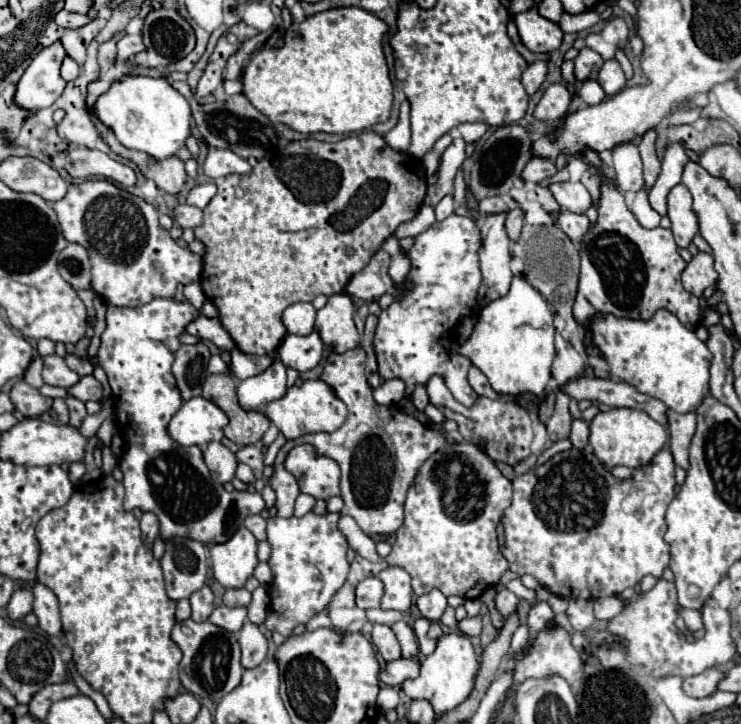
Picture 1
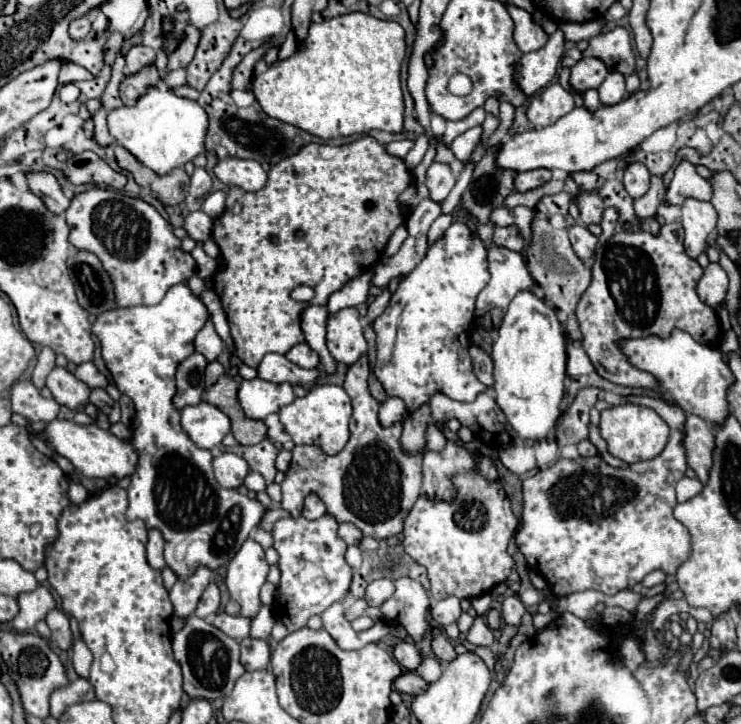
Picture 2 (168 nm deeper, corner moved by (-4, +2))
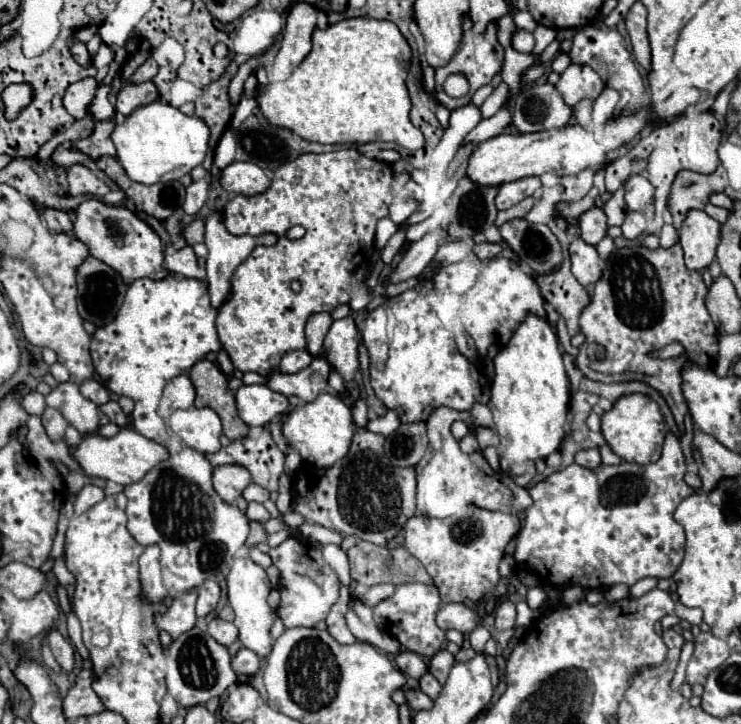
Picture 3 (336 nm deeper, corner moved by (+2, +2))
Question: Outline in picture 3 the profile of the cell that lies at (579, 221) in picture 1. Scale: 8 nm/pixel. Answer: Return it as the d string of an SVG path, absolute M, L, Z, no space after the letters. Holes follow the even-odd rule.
M577 239L569 247L571 253L571 269L577 281L583 287L591 287L601 279L601 265L599 265L599 255L597 249L587 245L583 239Z

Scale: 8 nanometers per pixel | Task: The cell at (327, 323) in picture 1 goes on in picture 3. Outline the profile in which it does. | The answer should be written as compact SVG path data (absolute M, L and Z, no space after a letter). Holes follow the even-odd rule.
M345 317L345 319L333 321L329 333L325 335L323 349L331 367L337 369L337 373L345 381L351 381L355 377L355 371L359 369L357 347L359 347L359 331L353 319Z

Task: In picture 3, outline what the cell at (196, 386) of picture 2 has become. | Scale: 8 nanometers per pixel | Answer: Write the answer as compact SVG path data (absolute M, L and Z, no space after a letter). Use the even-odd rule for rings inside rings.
M179 375L165 385L161 403L157 407L157 415L167 419L175 409L189 409L193 401L195 401L195 389L191 379L187 375Z

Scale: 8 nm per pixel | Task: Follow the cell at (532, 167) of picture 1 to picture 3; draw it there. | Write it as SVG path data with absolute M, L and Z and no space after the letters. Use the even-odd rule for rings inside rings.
M525 177L519 181L505 183L499 187L495 205L497 205L497 209L509 209L509 207L517 205L519 201L523 201L525 197L531 197L539 187L541 187L539 177Z

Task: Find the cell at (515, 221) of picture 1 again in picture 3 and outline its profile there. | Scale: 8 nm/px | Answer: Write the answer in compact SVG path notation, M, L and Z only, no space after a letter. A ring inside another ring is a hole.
M479 243L473 247L473 253L477 259L493 259L501 253L501 245L499 243Z

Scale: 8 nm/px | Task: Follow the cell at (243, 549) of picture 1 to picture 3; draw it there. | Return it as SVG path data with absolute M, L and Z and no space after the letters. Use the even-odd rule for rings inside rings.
M249 557L237 559L227 575L227 589L229 589L229 605L235 611L235 627L239 629L239 641L243 647L255 651L261 659L265 659L271 653L273 639L271 639L271 627L275 621L275 611L269 607L267 597L271 593L271 583L267 579L267 573L263 567L255 565Z

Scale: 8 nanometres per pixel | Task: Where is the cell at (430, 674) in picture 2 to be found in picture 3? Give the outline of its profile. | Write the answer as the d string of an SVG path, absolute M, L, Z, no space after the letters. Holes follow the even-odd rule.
M425 673L425 675L419 679L419 685L421 685L421 691L427 693L433 701L437 699L437 693L441 693L441 685L439 685L439 681L437 681L431 673Z

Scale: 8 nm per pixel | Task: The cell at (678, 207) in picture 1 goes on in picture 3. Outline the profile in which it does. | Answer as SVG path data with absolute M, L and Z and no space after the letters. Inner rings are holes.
M689 211L679 231L685 251L685 265L691 271L705 271L715 261L715 249L721 241L721 223L705 211Z

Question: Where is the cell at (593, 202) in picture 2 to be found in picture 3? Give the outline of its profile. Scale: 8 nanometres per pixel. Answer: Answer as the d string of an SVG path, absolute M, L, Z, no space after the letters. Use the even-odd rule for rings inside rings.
M593 207L585 211L579 219L579 229L581 229L581 239L587 245L597 245L603 237L607 237L607 217L601 207Z

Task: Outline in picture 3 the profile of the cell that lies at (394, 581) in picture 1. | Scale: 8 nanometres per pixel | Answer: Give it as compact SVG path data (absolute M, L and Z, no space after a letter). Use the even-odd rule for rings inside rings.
M405 583L405 585L399 585L397 591L389 599L375 605L373 613L375 613L375 623L385 633L391 633L395 639L399 639L399 643L407 651L413 651L425 659L431 659L445 643L445 631L441 631L435 623L435 615L439 607L441 607L441 599L435 585Z

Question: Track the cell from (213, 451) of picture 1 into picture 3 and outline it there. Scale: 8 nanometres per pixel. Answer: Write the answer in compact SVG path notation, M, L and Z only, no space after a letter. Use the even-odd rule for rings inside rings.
M223 465L213 469L213 487L225 503L233 503L251 483L249 471L239 465Z

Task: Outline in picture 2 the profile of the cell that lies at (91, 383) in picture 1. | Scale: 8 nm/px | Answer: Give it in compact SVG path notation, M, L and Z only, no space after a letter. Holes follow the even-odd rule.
M91 389L89 401L91 401L95 407L99 407L99 409L103 409L105 405L113 405L113 401L111 401L111 397L107 395L105 389Z

